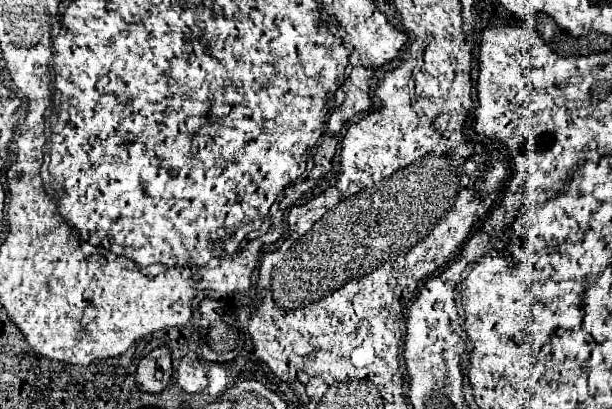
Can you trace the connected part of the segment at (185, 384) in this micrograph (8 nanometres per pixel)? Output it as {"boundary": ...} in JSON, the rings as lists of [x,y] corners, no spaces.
{"boundary":[[[188,353],[182,357],[182,361],[176,367],[176,383],[186,391],[186,393],[196,393],[202,391],[208,385],[204,367],[198,361],[196,353]]]}

